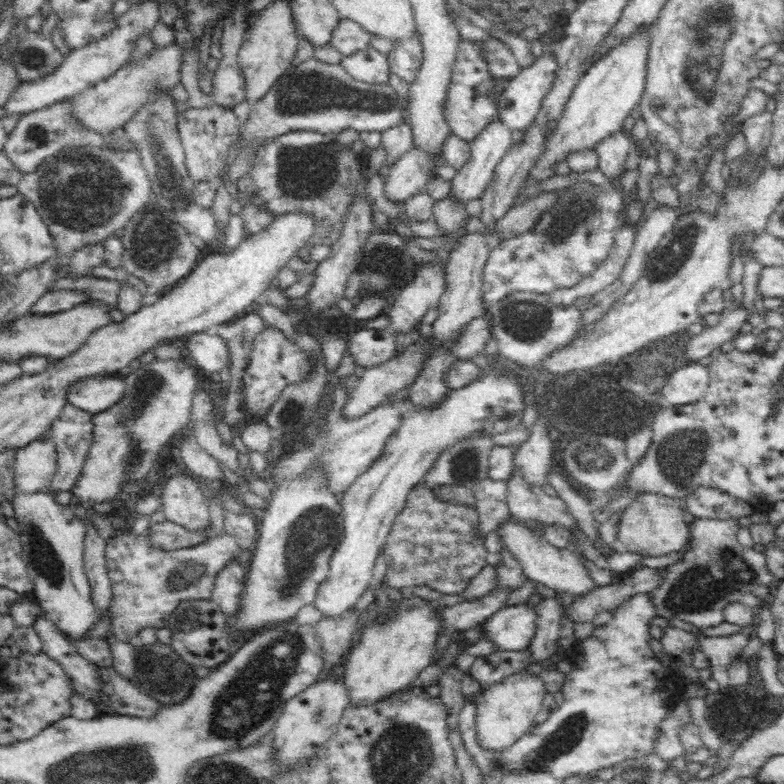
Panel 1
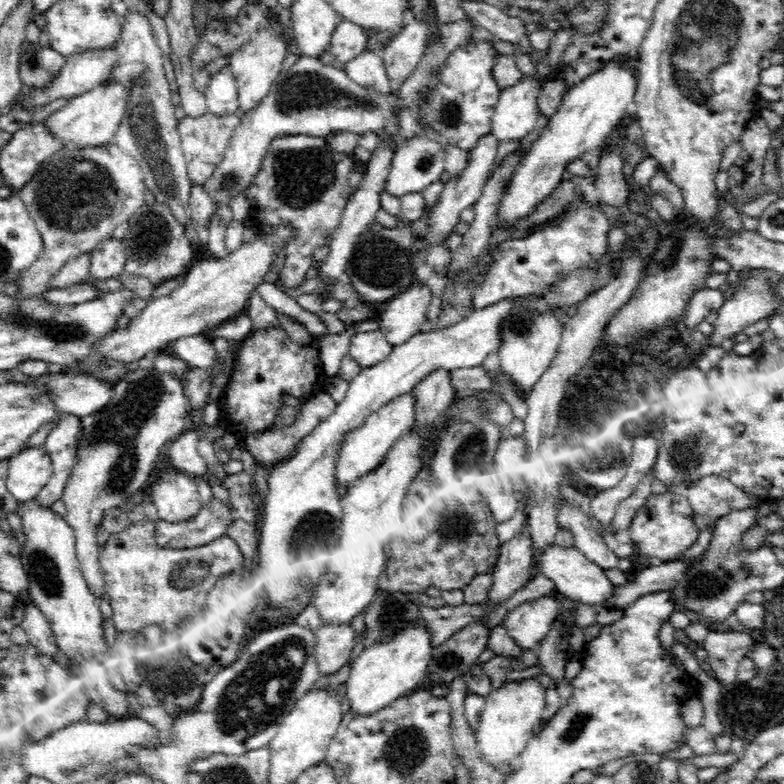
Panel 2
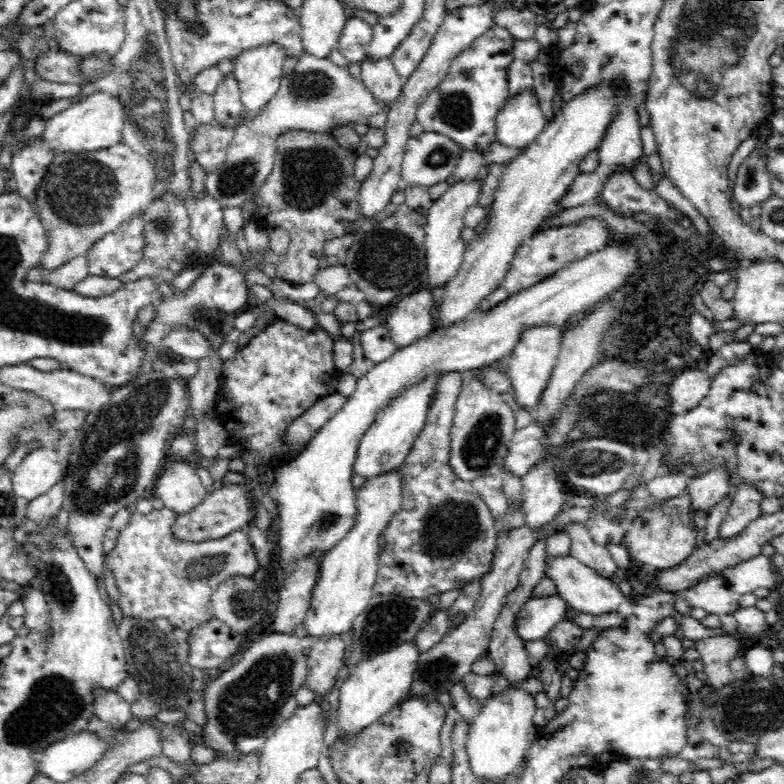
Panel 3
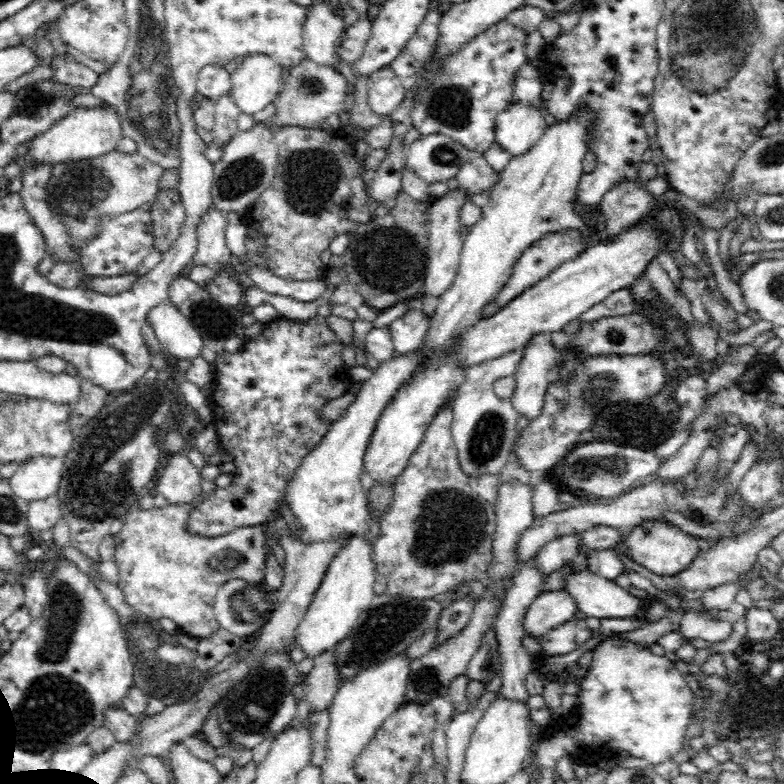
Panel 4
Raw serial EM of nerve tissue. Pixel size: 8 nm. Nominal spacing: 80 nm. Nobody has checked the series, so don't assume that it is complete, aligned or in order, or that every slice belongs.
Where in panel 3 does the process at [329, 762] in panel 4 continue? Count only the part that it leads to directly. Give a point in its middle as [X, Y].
[377, 682]

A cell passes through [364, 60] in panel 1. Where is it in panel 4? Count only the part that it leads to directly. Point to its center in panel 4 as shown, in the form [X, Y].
[385, 90]

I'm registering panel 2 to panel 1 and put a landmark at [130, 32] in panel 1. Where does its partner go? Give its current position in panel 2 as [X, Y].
[124, 35]

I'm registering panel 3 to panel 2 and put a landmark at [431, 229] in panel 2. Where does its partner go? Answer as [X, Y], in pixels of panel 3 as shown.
[437, 226]

